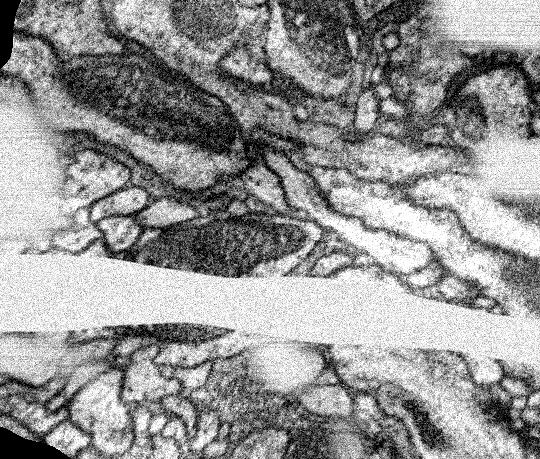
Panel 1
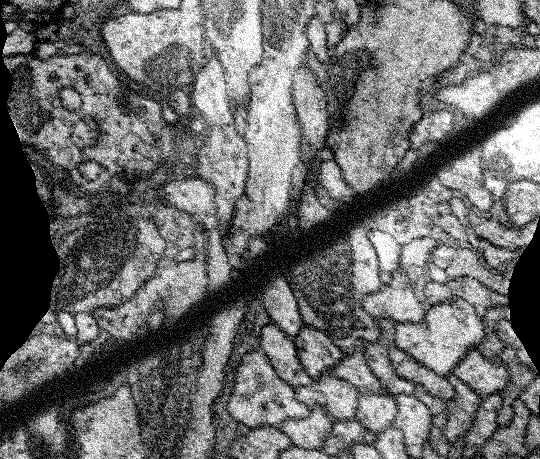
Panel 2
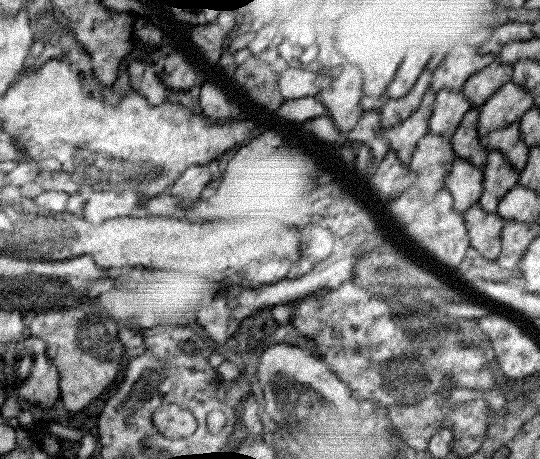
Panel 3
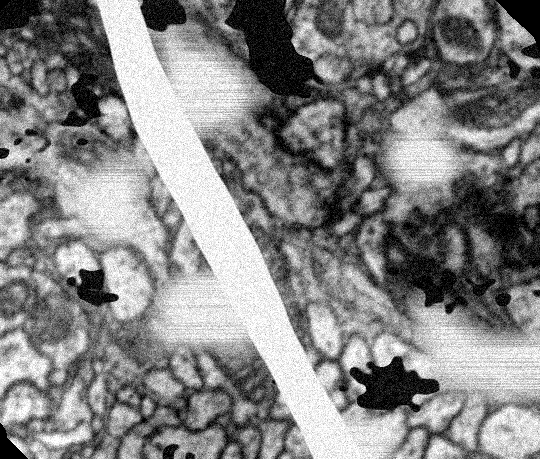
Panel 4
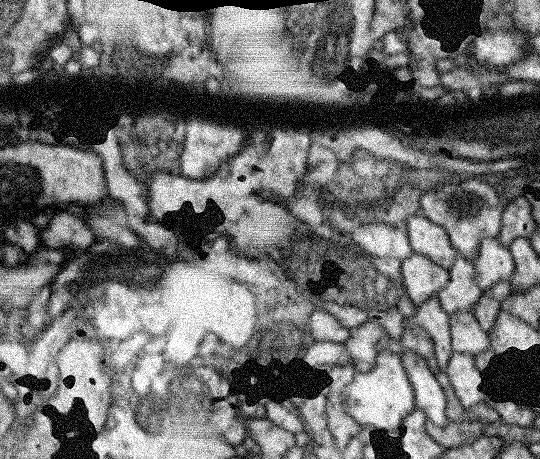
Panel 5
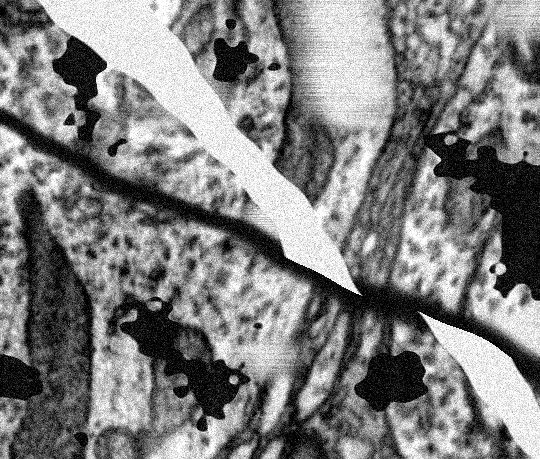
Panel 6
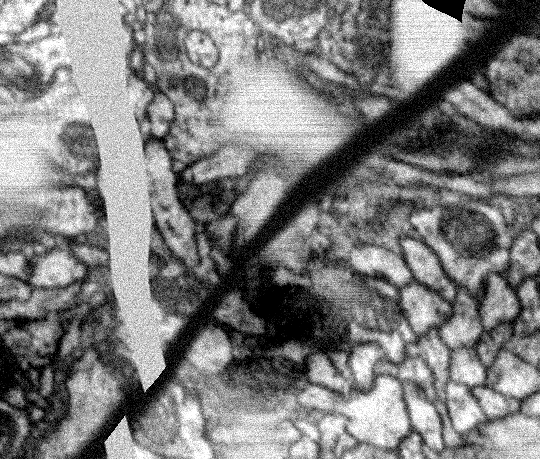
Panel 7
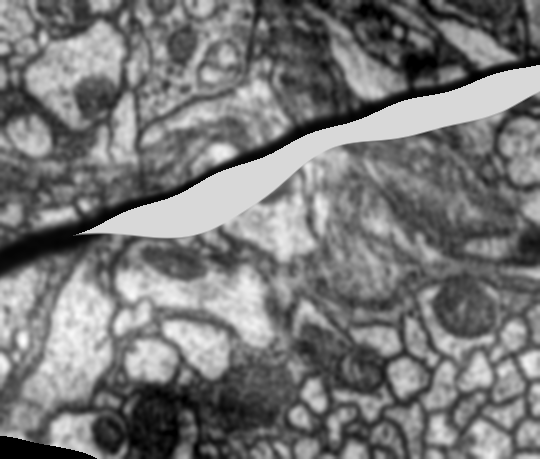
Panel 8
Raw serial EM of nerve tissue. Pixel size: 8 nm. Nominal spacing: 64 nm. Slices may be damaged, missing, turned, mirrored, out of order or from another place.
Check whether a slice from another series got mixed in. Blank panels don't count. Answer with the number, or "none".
6

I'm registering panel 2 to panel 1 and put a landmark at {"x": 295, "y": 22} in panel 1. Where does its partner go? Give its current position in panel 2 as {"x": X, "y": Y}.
{"x": 95, "y": 274}

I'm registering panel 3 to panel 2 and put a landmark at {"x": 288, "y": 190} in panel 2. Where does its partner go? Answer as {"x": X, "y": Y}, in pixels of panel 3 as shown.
{"x": 203, "y": 229}

